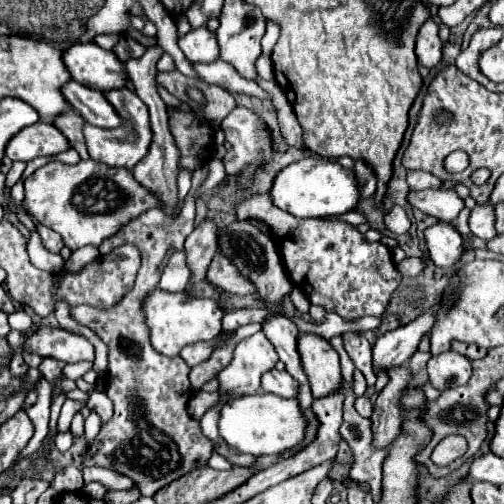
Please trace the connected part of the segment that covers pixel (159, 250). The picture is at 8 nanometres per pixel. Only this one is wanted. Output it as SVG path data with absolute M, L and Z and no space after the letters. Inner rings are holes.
M199 161L192 176L191 190L185 198L183 212L178 218L171 219L167 214L162 214L162 210L150 208L120 226L114 236L102 242L100 254L108 254L116 246L128 242L140 246L142 250L142 266L136 284L120 302L120 306L114 306L114 310L104 310L104 314L90 310L90 306L78 306L70 312L80 324L94 330L108 346L106 394L114 402L114 416L100 428L94 446L86 452L84 466L112 468L132 478L140 486L142 496L154 496L160 488L178 480L182 474L206 466L212 454L210 440L202 434L198 422L194 422L186 412L190 398L190 368L182 358L166 358L152 348L150 330L146 328L146 314L142 310L142 302L148 298L146 294L158 288L158 266L166 250L173 244L178 250L184 249L186 237L195 228L196 206L193 195L206 179L208 168L207 161Z

